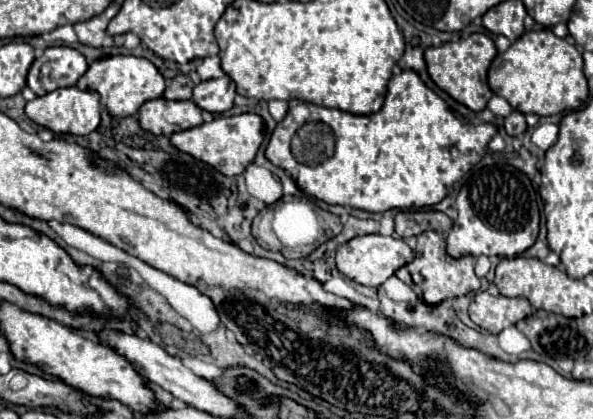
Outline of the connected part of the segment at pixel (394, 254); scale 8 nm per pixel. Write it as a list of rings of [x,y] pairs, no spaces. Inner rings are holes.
[[[367,234],[357,236],[337,248],[337,268],[349,280],[355,280],[363,286],[381,286],[389,276],[393,276],[401,266],[409,264],[415,258],[413,250],[401,238],[381,236],[381,234]]]

